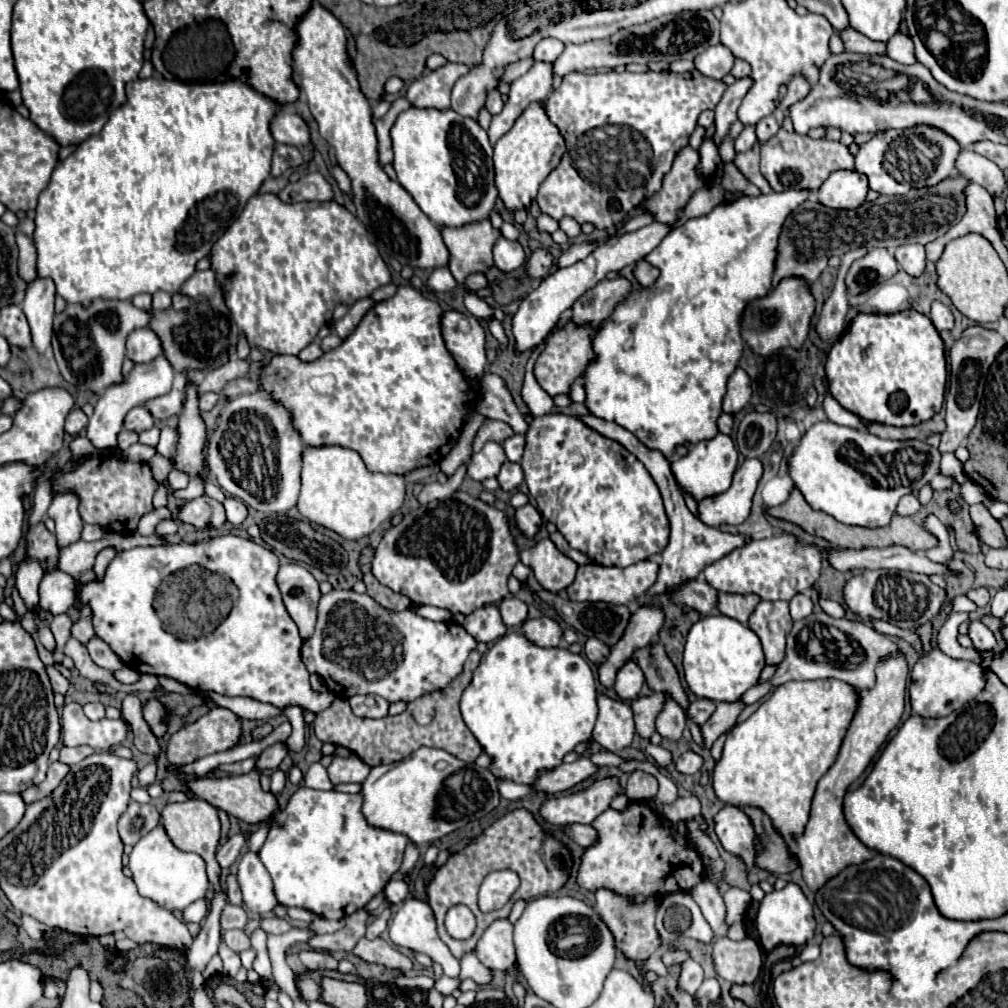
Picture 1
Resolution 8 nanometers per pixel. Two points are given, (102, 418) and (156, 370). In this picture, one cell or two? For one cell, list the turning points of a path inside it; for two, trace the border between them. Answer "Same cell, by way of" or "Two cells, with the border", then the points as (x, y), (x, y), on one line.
Same cell, by way of (132, 396)

